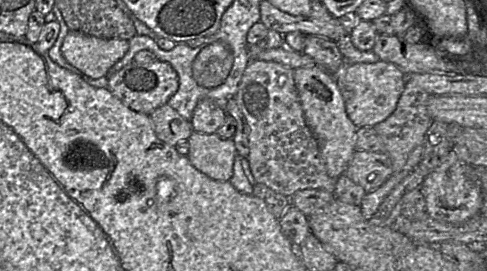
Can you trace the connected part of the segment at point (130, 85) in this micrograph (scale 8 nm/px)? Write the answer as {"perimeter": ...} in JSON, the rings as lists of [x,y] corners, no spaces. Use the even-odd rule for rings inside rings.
{"perimeter":[[[155,60],[148,64],[131,61],[116,72],[107,83],[109,92],[129,109],[150,115],[155,109],[166,105],[179,86],[178,76],[170,64]]]}

